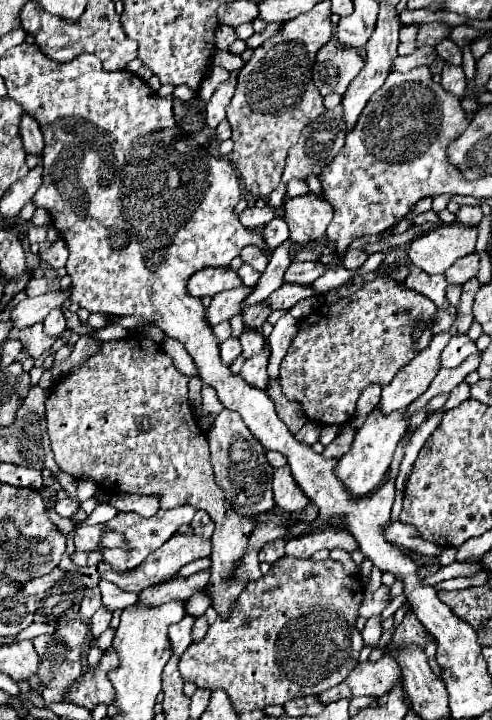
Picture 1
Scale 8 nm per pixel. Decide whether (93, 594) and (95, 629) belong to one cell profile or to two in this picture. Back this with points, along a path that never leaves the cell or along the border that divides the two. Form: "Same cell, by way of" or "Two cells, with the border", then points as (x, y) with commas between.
Two cells, with the border (89, 624), (91, 623), (91, 618), (94, 616), (94, 613), (96, 613), (96, 611), (98, 611), (98, 609), (100, 609), (101, 606), (103, 606)

